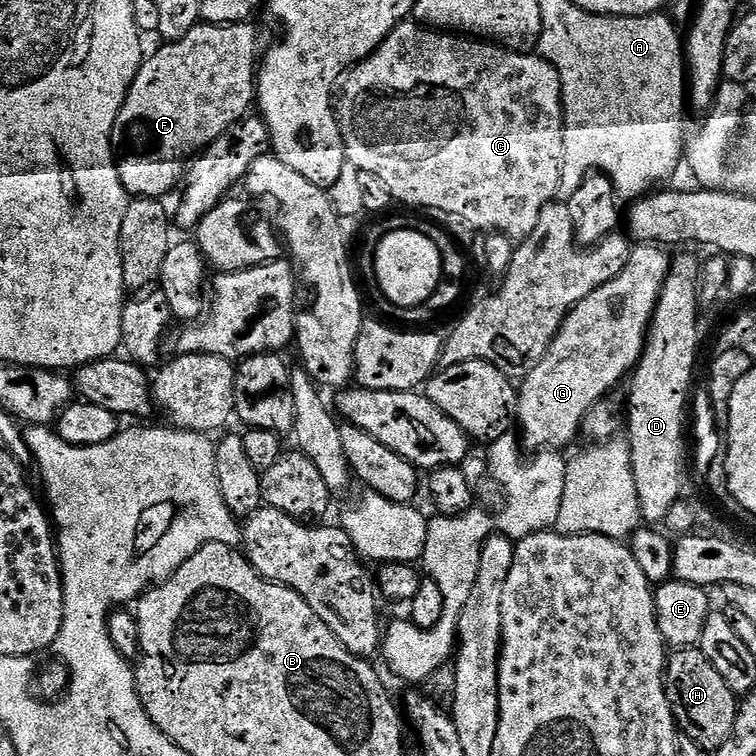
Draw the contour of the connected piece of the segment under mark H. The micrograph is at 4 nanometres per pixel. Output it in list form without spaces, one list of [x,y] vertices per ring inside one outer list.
[[[699,647],[682,648],[673,651],[667,657],[664,669],[664,689],[676,719],[677,729],[683,735],[689,736],[695,744],[709,750],[721,748],[727,742],[734,730],[738,697],[730,690],[730,686],[726,686],[722,674],[718,674],[718,670],[714,670],[714,666],[710,666],[710,658],[706,658],[706,654],[700,651]]]

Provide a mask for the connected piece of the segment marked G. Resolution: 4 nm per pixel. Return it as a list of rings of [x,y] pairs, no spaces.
[[[640,244],[633,247],[630,262],[626,262],[626,270],[618,274],[610,282],[606,282],[594,294],[590,294],[568,313],[562,322],[552,345],[546,350],[542,362],[530,370],[518,388],[516,401],[516,418],[518,432],[522,437],[525,449],[533,448],[533,453],[545,449],[564,450],[567,444],[581,435],[584,420],[588,412],[599,400],[605,399],[608,392],[620,379],[627,377],[635,369],[640,356],[644,353],[644,341],[648,334],[648,326],[652,323],[652,311],[660,297],[662,286],[668,277],[670,256],[663,247],[655,244]]]

